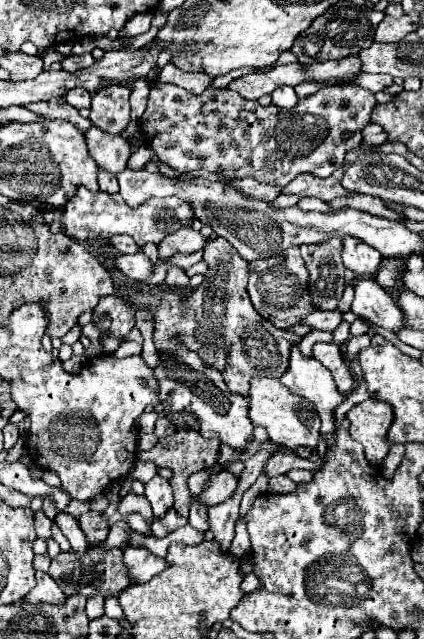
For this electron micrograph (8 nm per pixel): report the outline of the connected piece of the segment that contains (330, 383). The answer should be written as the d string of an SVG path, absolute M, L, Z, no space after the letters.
M293 346L293 350L291 350L291 366L287 368L287 374L283 374L283 378L279 378L279 382L285 388L289 388L293 394L299 394L299 396L303 396L303 398L307 398L309 402L315 404L315 410L317 410L317 414L319 414L319 418L323 422L321 424L321 434L325 438L325 446L331 448L335 444L335 430L337 430L335 428L335 410L345 400L345 396L339 394L339 390L335 386L335 380L331 378L331 372L327 368L323 368L321 362L317 362L315 358L301 356L299 348Z

